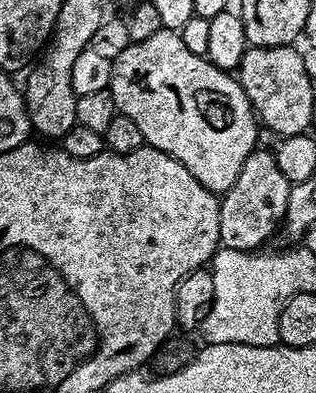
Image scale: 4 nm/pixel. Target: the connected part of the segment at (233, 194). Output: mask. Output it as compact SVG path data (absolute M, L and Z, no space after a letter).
M256 149L241 165L241 173L231 188L222 192L219 199L219 241L234 251L250 251L262 248L267 238L282 224L283 214L289 205L291 182L278 168L270 150Z

